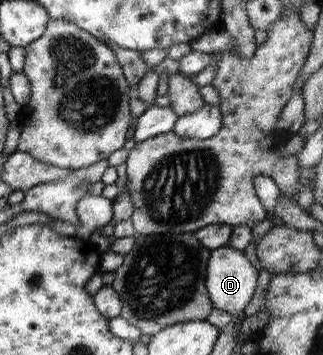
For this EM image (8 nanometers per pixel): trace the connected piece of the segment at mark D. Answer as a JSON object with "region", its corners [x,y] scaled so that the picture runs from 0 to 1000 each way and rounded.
{"region":[[[693,693],[653,704],[641,735],[641,775],[635,803],[656,859],[681,876],[712,882],[724,910],[743,921],[755,887],[755,868],[793,825],[796,786],[802,766],[793,752],[762,727],[752,707],[724,696]]]}

